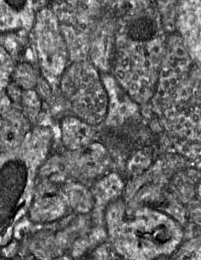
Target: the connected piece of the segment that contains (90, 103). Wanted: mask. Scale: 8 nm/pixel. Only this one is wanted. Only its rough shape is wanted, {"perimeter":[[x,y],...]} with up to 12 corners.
{"perimeter":[[90,59],[59,82],[70,114],[97,127],[108,96]]}

